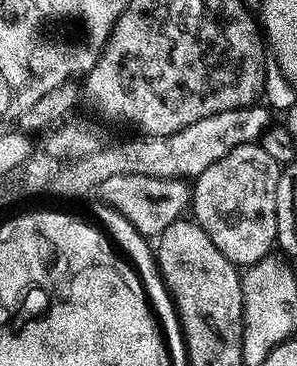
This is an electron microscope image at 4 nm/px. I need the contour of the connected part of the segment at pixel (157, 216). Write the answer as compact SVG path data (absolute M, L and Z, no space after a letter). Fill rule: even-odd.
M112 175L112 179L104 179L104 183L100 183L96 190L97 200L101 204L112 207L116 211L120 211L120 215L124 215L124 219L128 219L128 223L132 223L132 227L136 227L136 231L140 231L147 239L156 239L164 231L164 227L168 227L172 222L179 220L183 216L182 213L187 212L188 206L192 201L192 189L185 180L177 177L149 177L148 175Z

